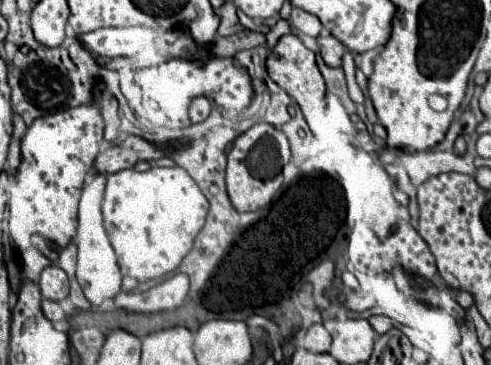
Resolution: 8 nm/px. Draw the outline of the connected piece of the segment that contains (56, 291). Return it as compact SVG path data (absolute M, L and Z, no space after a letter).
M50 265L50 267L46 267L46 269L40 273L38 287L40 287L42 295L44 295L46 299L52 299L52 301L62 301L62 299L66 299L66 297L68 297L68 291L70 291L68 277L66 277L66 273L64 273L58 265Z

